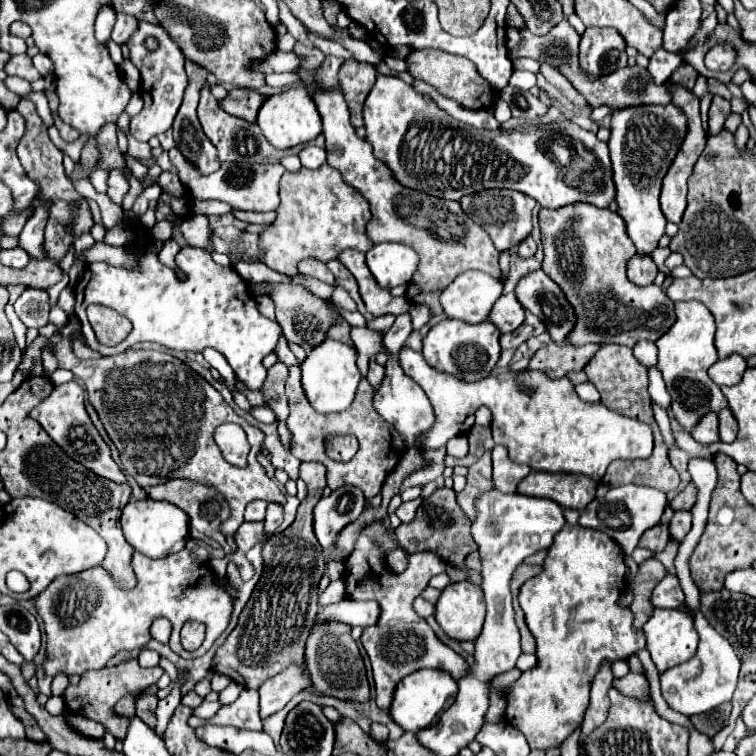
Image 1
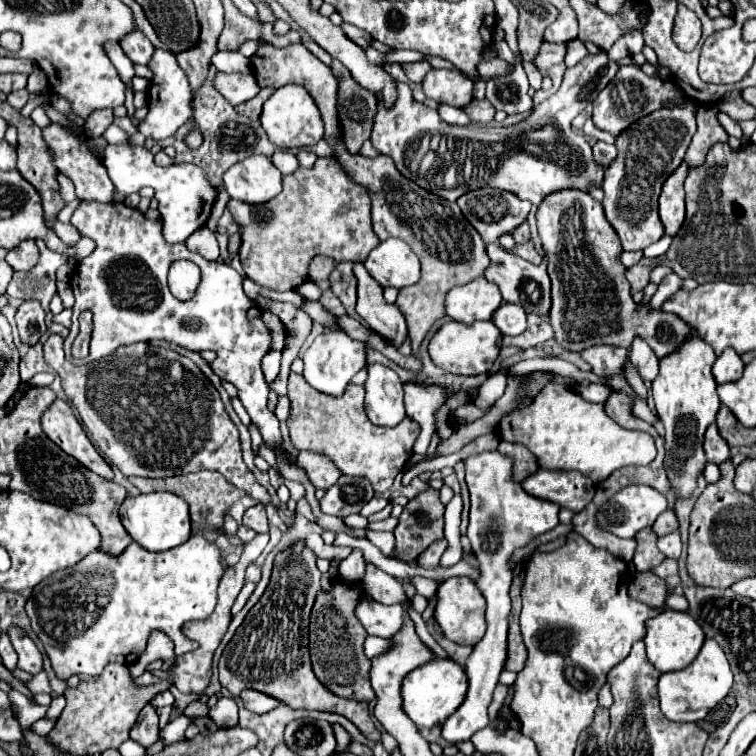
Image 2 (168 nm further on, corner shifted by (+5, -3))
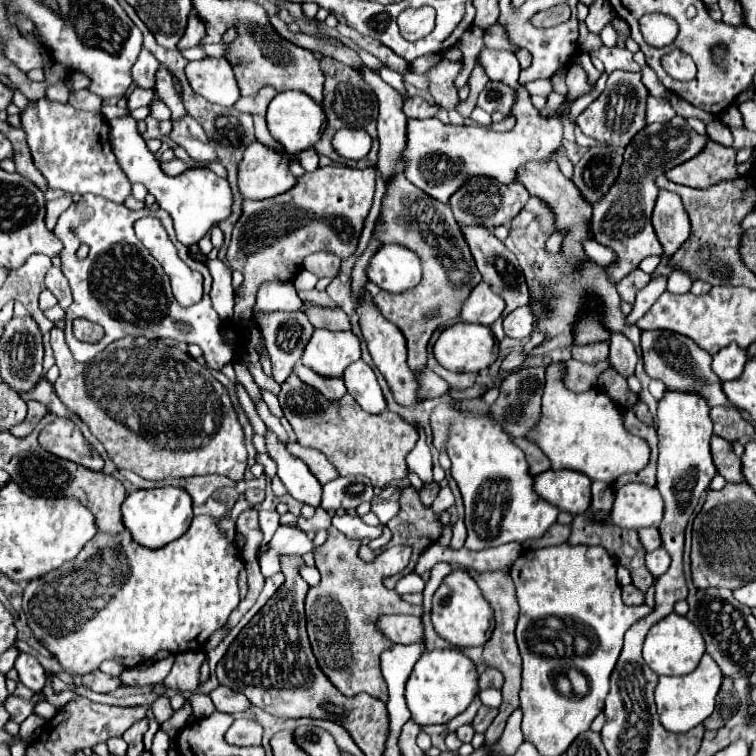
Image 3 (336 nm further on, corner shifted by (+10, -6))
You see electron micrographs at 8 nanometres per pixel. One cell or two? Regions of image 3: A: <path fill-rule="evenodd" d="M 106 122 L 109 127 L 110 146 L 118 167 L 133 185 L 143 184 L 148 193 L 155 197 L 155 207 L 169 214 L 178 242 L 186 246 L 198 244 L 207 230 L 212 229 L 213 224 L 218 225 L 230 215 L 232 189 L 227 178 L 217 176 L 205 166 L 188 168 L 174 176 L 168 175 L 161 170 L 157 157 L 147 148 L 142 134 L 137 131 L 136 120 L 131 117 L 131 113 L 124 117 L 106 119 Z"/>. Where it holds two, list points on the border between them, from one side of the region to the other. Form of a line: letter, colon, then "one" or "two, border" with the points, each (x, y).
A: one

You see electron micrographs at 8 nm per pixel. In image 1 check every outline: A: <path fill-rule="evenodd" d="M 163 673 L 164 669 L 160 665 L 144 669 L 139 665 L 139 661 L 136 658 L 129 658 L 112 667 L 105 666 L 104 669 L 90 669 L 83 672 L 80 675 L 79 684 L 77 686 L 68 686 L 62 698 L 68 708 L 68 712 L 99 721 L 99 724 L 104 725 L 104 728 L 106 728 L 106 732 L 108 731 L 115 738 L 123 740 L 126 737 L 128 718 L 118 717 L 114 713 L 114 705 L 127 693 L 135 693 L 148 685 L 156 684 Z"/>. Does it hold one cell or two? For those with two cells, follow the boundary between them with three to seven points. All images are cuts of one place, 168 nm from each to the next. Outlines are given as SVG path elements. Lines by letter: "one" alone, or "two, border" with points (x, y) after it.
A: one

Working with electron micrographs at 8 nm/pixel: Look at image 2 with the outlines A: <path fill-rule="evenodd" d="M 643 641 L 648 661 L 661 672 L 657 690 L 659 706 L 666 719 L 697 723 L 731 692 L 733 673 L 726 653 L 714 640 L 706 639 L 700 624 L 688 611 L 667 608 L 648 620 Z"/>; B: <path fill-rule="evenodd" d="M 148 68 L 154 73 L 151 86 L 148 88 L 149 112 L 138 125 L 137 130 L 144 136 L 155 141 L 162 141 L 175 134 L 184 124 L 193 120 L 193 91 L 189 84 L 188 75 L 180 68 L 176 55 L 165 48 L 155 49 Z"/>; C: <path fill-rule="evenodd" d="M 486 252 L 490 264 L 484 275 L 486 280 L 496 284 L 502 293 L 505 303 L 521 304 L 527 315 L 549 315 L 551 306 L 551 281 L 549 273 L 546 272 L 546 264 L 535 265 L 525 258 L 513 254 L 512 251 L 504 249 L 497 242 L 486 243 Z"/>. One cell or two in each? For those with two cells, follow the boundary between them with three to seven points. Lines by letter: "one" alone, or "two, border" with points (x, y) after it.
A: two, border (707, 639), (703, 642), (697, 655), (687, 665), (681, 669), (661, 673)
B: one
C: one

